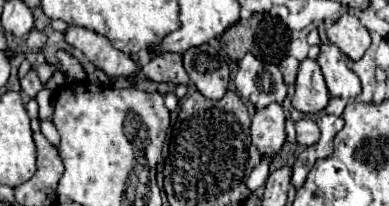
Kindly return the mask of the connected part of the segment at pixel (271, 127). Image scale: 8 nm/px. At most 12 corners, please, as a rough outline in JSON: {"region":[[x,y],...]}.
{"region":[[270,104],[252,118],[252,144],[278,158],[286,144],[284,112]]}

